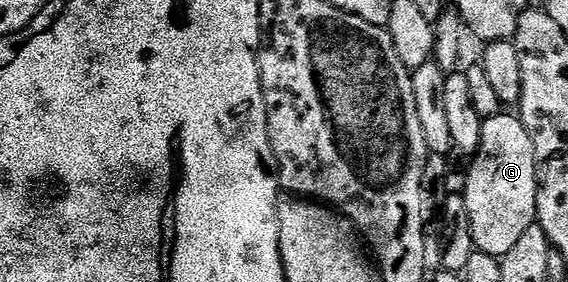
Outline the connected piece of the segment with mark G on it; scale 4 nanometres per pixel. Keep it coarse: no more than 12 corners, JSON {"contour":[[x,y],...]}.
{"contour":[[483,119],[463,195],[475,249],[501,259],[536,222],[534,144]]}

